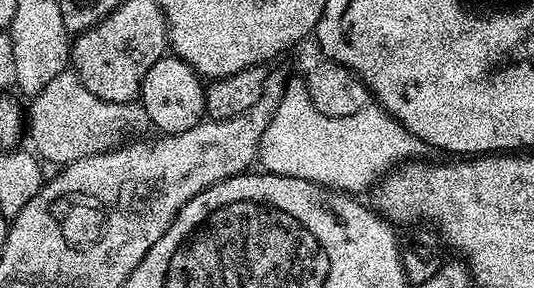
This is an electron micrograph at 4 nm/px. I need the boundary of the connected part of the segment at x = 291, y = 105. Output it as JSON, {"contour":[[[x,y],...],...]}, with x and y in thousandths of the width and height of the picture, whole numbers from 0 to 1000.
{"contour":[[[545,267],[511,420],[504,420],[496,476],[489,476],[481,566],[494,597],[511,608],[556,615],[644,670],[674,670],[685,649],[700,653],[719,608],[757,559],[783,556],[790,524],[796,500],[715,372],[689,365],[676,392],[654,406],[609,406],[579,351],[573,271]]]}

